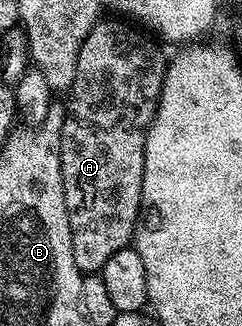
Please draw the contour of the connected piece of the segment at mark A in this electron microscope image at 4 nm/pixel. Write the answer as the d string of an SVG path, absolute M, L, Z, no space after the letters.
M115 20L119 21L96 21L85 43L81 43L75 78L69 90L71 102L65 105L59 140L63 198L69 211L69 231L73 239L73 263L77 263L79 272L84 275L98 274L117 251L132 244L135 224L139 221L147 129L155 117L167 74L168 58L163 57L162 51L154 45L156 42L146 32L130 29L126 20Z

